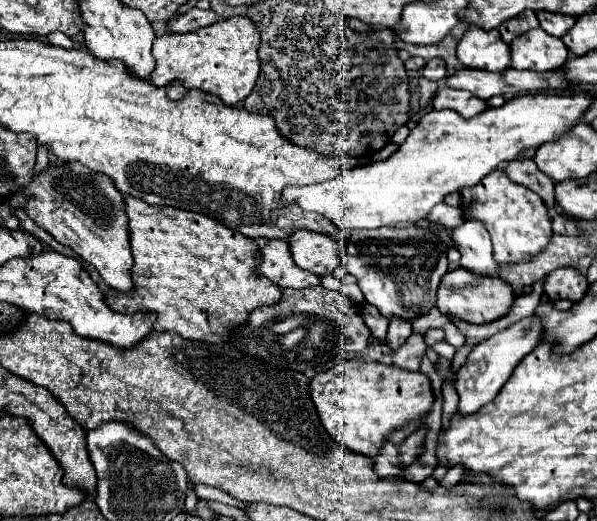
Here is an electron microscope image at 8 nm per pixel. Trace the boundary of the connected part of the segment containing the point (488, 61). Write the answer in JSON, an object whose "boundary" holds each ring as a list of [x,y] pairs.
{"boundary":[[[471,24],[457,46],[457,58],[467,68],[501,72],[509,68],[511,48],[499,38],[499,30],[483,30]]]}

